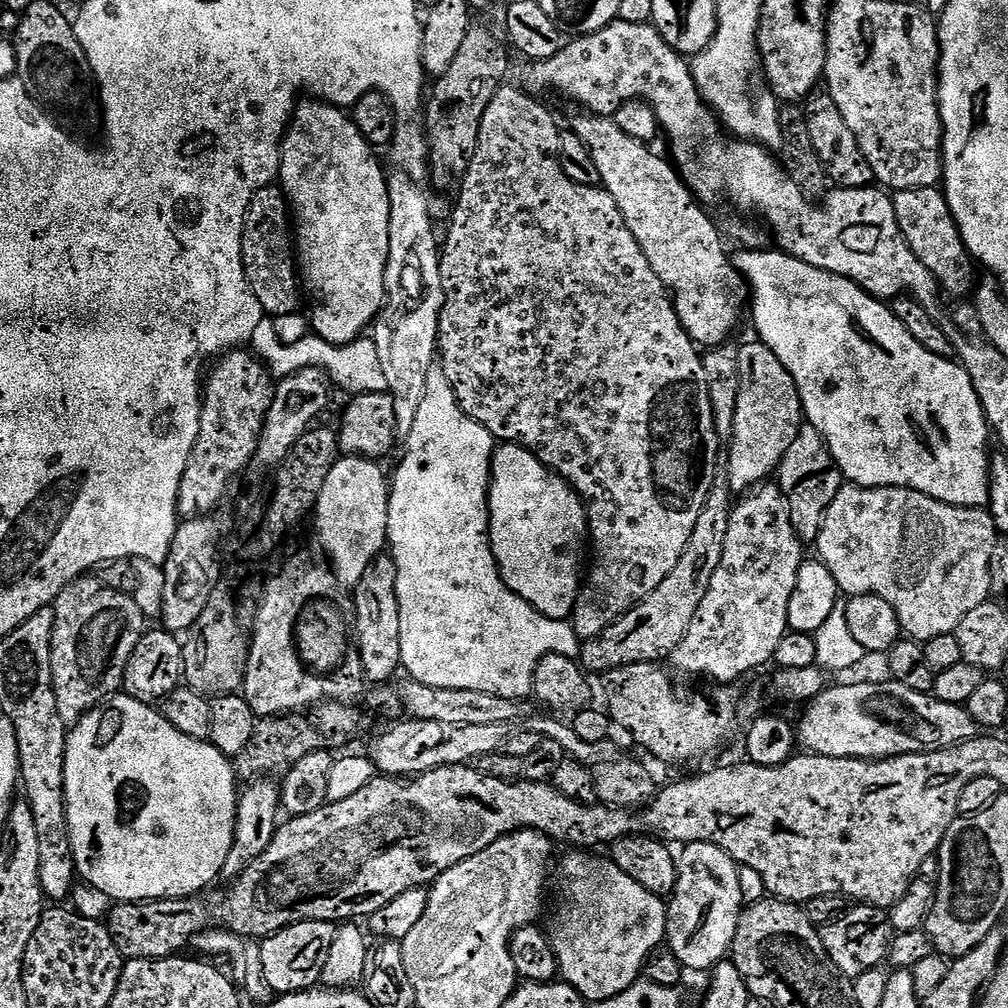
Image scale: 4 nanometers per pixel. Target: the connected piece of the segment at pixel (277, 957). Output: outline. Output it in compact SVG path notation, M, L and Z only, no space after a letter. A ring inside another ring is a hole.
M330 920L298 922L283 928L273 936L263 937L261 960L265 981L276 994L291 994L315 989L322 981L326 958L330 958L330 946L334 943L337 925Z

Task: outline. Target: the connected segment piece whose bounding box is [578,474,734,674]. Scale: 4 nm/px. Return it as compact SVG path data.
M724 474L717 475L714 486L710 486L710 494L706 494L702 514L698 514L698 522L694 522L688 549L682 554L678 566L674 566L674 570L666 574L662 586L658 586L654 594L650 594L626 614L619 616L610 626L606 626L606 630L581 643L578 663L585 673L607 674L631 664L660 664L667 656L680 652L680 644L686 638L686 630L690 630L690 622L694 622L694 614L698 614L698 606L702 606L702 598L706 598L706 590L710 590L710 578L714 578L714 570L718 570L718 562L722 562L722 550L726 546L726 533L730 530L733 507L734 494L728 485L728 477Z

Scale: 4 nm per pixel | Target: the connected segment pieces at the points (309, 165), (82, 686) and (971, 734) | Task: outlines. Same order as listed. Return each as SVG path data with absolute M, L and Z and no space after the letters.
M304 98L297 103L280 148L278 184L294 213L298 275L307 295L309 292L316 299L310 311L310 328L334 346L361 339L385 302L386 260L390 258L390 198L388 177L375 155L372 145L358 134L358 126L354 126L347 111L315 98Z
M85 574L79 580L70 582L70 586L66 586L62 594L58 594L56 603L51 607L54 610L54 630L50 666L54 698L58 702L58 714L62 722L65 726L71 726L77 724L91 708L97 708L123 689L126 662L130 662L134 646L138 646L144 636L146 618L129 593L110 590L92 574Z
M884 678L881 684L840 684L837 688L832 686L825 687L819 696L812 697L808 708L804 712L804 721L798 724L798 740L801 745L804 744L809 753L817 756L829 756L830 758L850 758L851 760L888 760L891 756L909 756L915 752L933 752L939 748L948 748L952 744L961 744L967 740L973 740L978 729L974 718L970 718L967 707L962 704L951 704L950 702L942 702L937 700L935 695L927 692L919 692L918 690L910 690L910 686L906 686L902 682L891 678Z

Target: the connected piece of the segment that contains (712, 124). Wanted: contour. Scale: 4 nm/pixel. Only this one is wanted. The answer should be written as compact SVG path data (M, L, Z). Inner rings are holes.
M616 19L610 26L594 34L569 39L549 60L533 60L524 72L522 87L529 94L541 94L553 88L560 96L581 104L583 111L597 116L615 117L616 111L631 100L643 99L656 111L663 135L672 143L675 167L685 186L692 191L697 201L720 200L727 194L736 208L753 212L765 220L767 231L776 235L775 247L781 252L830 274L838 274L859 284L864 292L877 300L891 302L897 296L909 296L919 302L931 316L939 317L942 293L932 272L918 262L914 250L902 238L898 230L898 218L894 214L892 196L876 186L866 188L836 188L823 197L824 208L815 208L799 186L793 182L788 169L762 144L733 138L720 122L720 117L705 104L698 86L692 77L689 61L676 52L656 31L651 23L635 24Z

